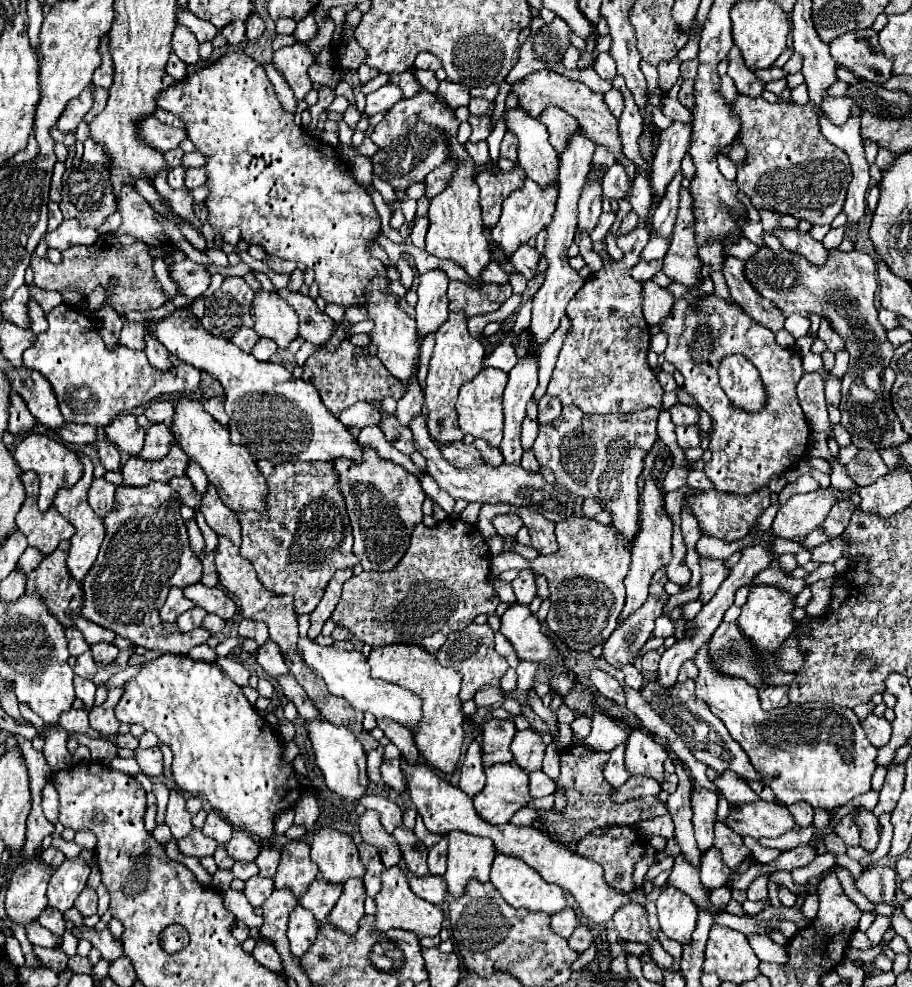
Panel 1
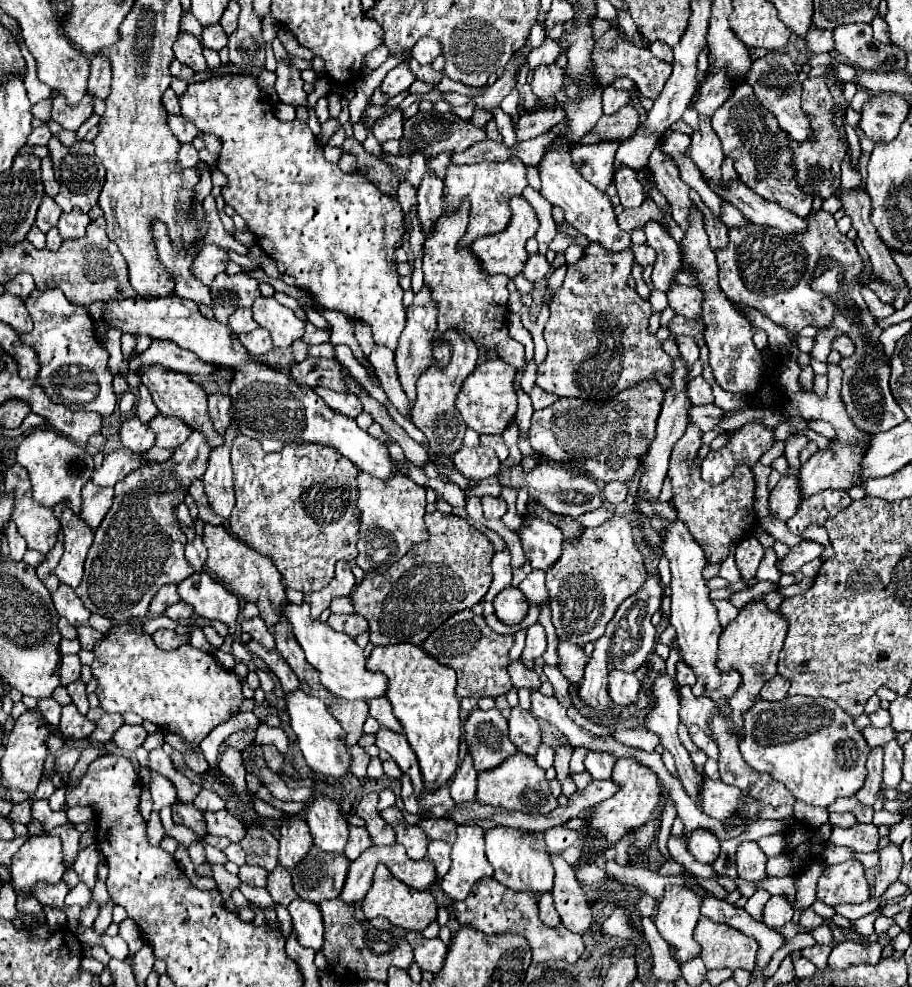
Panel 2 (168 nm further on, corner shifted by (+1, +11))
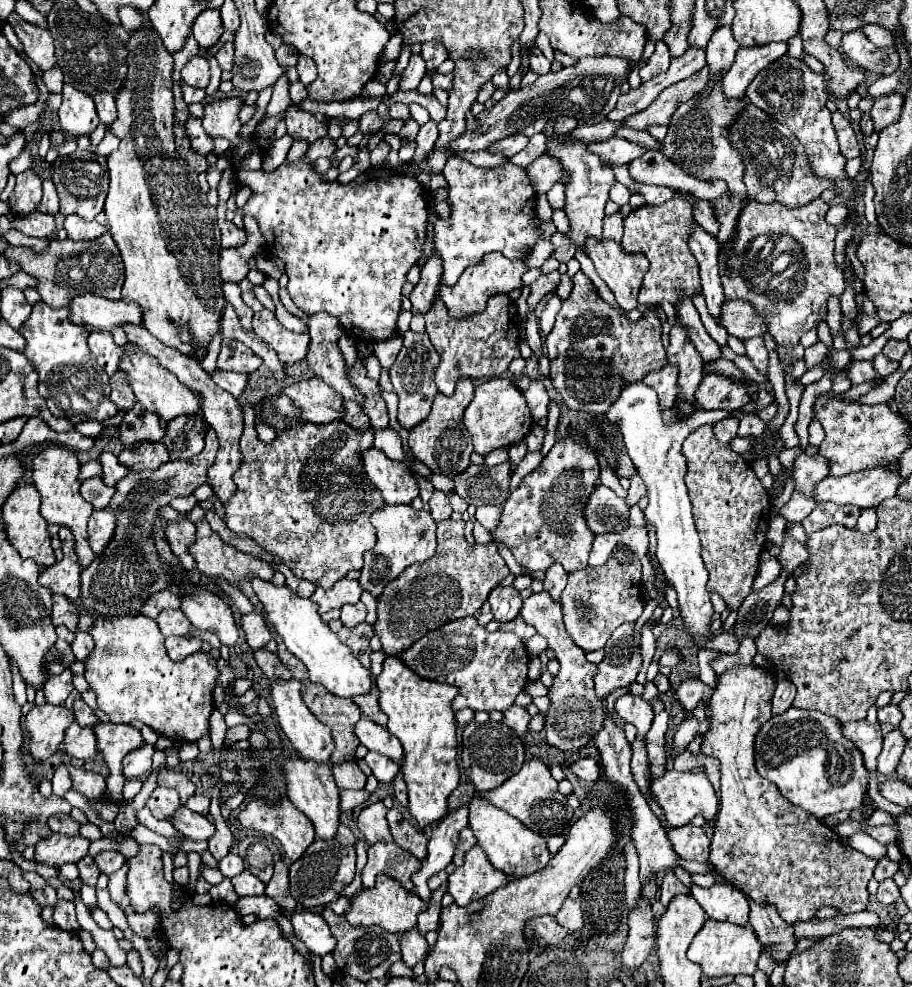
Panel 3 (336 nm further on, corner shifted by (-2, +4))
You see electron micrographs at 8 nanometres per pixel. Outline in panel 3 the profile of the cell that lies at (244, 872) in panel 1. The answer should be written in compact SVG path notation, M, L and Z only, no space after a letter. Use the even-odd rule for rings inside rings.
M230 852L228 856L224 856L220 860L220 872L226 876L226 878L232 878L236 874L240 874L244 870L244 862L242 858L236 854L236 852Z

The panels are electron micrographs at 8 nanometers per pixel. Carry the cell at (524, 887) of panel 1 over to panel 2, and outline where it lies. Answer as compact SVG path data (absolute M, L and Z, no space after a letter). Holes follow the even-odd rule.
M497 825L485 831L485 853L495 869L495 879L511 889L525 889L533 893L551 893L553 889L553 865L549 861L549 851L545 845L543 831L523 831Z

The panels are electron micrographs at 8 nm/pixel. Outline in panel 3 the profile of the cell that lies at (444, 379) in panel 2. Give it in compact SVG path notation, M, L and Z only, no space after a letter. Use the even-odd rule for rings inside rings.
M460 378L456 382L456 392L452 396L436 394L432 402L432 412L428 418L424 418L416 428L410 430L410 450L418 460L422 460L432 472L442 472L444 476L454 478L456 474L464 472L470 464L470 452L472 452L472 440L468 436L468 430L462 424L462 412L470 404L474 396L474 382L468 378Z

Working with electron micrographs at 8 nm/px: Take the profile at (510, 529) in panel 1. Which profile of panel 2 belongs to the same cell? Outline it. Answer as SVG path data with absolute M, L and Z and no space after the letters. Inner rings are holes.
M481 497L483 503L483 515L487 519L501 519L507 511L507 503L503 501L503 497Z

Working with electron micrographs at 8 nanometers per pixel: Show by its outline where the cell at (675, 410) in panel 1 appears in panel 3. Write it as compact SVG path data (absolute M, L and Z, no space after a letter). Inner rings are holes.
M736 416L718 420L718 422L714 424L716 440L720 440L720 444L730 444L730 440L732 440L732 438L736 436L736 432L738 432L738 424L740 424L740 418L736 418Z

